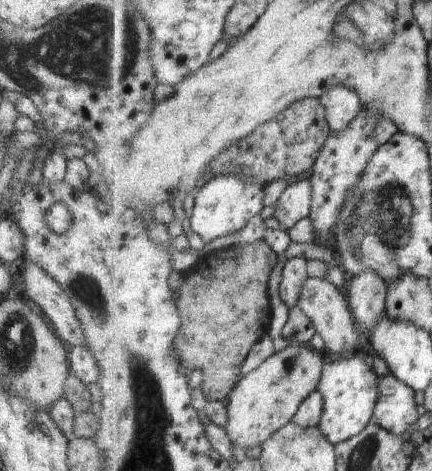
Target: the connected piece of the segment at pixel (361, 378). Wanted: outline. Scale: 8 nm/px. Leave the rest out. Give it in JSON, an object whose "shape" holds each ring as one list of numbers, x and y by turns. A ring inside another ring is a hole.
{"shape":[[360,356,329,359,326,362,319,390,324,394,325,410,319,425,324,435,334,444,355,438,374,421,379,405,381,377]]}

